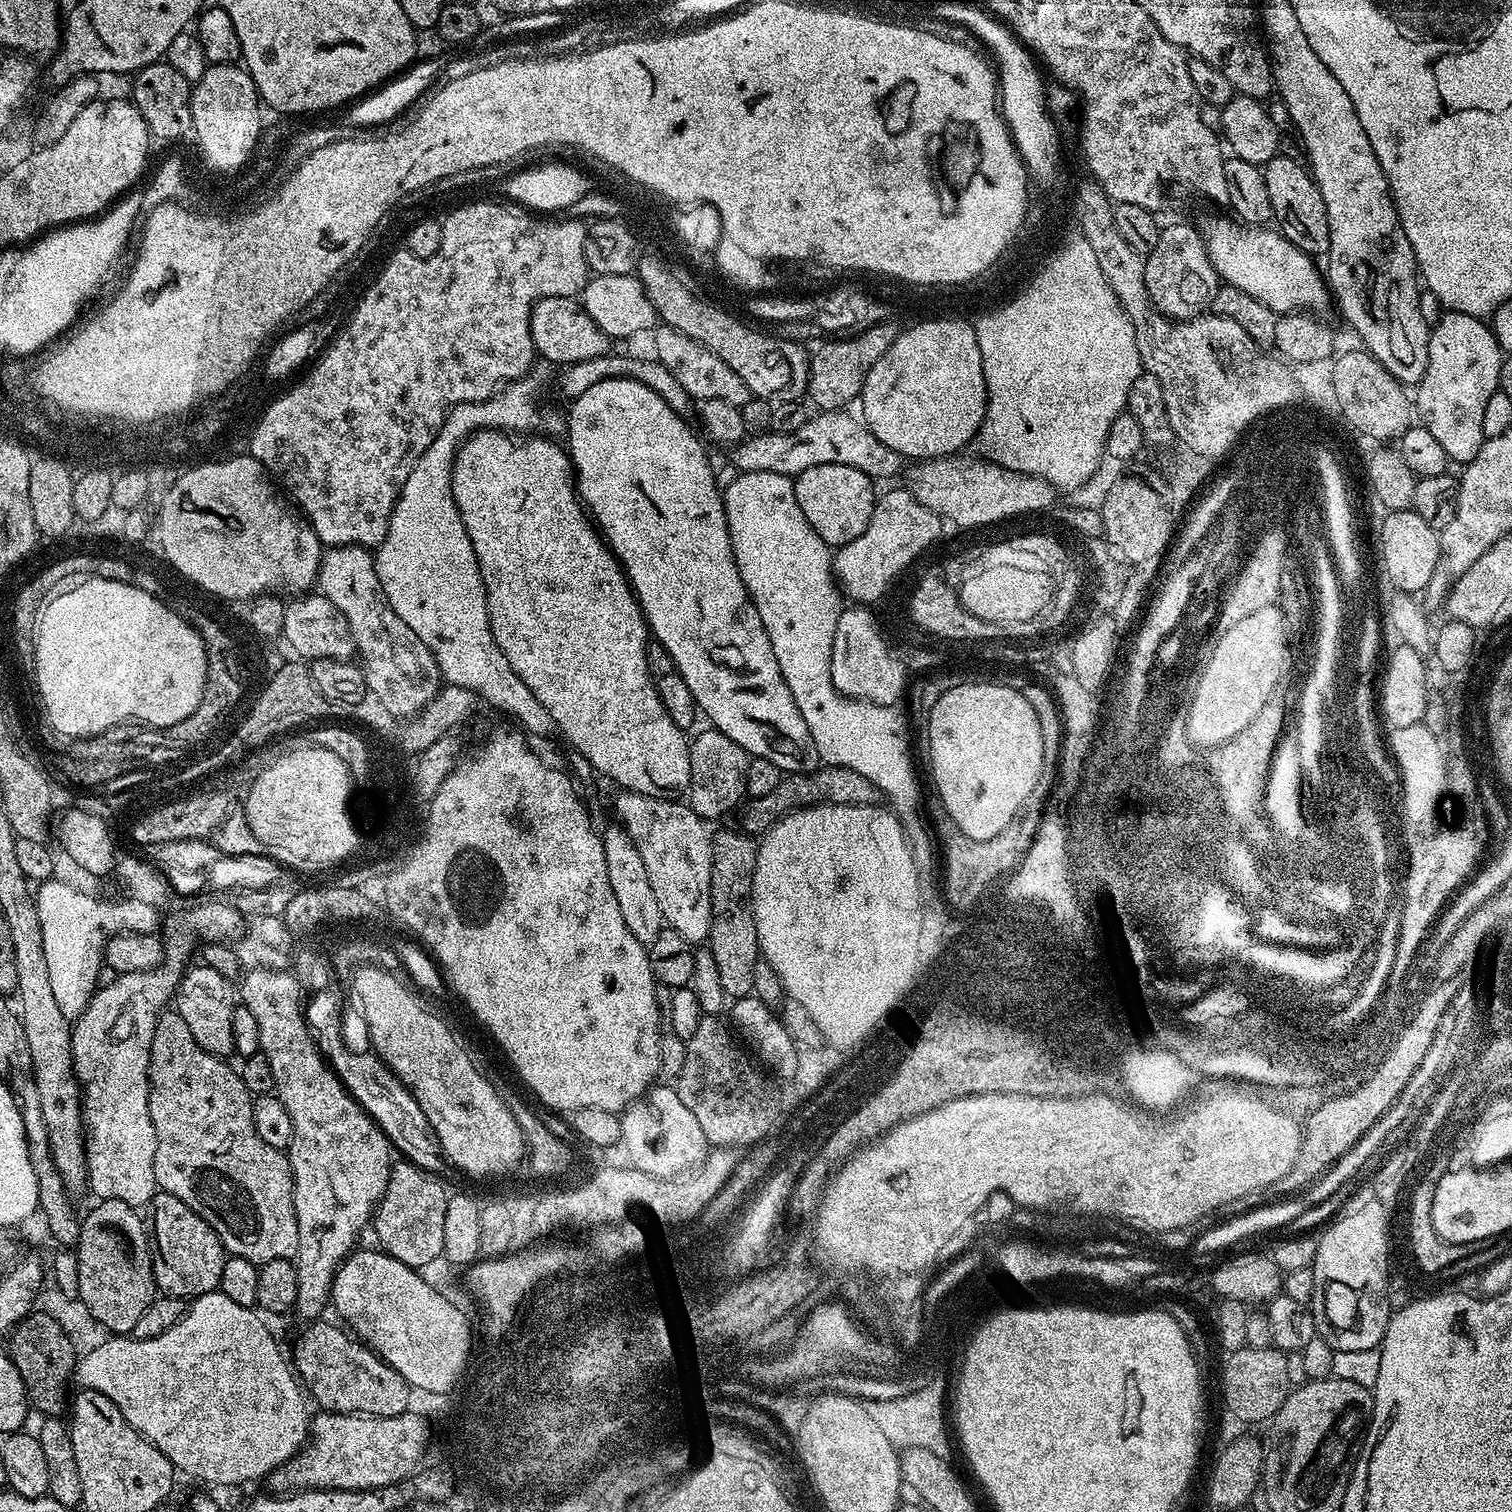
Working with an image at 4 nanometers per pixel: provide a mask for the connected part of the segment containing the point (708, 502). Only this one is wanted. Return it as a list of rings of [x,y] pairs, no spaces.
[[[628,376],[610,378],[602,382],[594,382],[586,394],[571,401],[572,408],[566,415],[566,451],[572,458],[572,467],[576,478],[576,491],[599,533],[604,537],[604,543],[611,548],[620,567],[636,594],[636,601],[640,603],[640,610],[648,622],[651,635],[655,643],[666,646],[666,654],[670,654],[672,667],[679,676],[690,686],[690,694],[694,694],[696,707],[701,713],[708,715],[707,723],[718,729],[726,738],[734,738],[742,750],[748,752],[749,757],[766,758],[766,762],[774,762],[781,773],[814,772],[821,767],[822,761],[818,754],[818,746],[814,746],[814,738],[810,738],[810,729],[802,719],[802,710],[794,702],[794,694],[790,694],[790,686],[786,686],[786,678],[782,678],[782,670],[778,670],[778,658],[774,658],[774,646],[762,626],[762,618],[758,618],[758,610],[752,605],[748,597],[746,586],[742,582],[742,574],[738,574],[736,559],[732,553],[732,543],[726,522],[726,510],[721,485],[716,485],[716,476],[712,473],[712,464],[708,461],[708,452],[702,441],[696,437],[696,432],[684,421],[681,413],[670,410],[650,386],[632,380]]]

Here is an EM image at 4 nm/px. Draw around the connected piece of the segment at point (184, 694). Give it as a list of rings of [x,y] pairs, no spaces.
[[[92,586],[83,590],[76,588],[76,593],[72,596],[64,596],[55,605],[46,610],[43,619],[41,642],[42,659],[42,686],[45,691],[46,707],[52,712],[52,720],[57,726],[62,726],[68,732],[84,732],[89,738],[99,737],[107,733],[108,730],[103,724],[122,722],[123,720],[135,722],[141,720],[141,725],[151,726],[153,729],[161,730],[174,726],[182,722],[188,715],[194,714],[196,707],[203,697],[204,683],[207,677],[204,675],[204,662],[207,660],[207,651],[198,651],[196,636],[188,632],[188,628],[180,625],[179,618],[170,618],[163,610],[158,610],[155,600],[150,600],[148,596],[136,594],[131,589],[121,590],[116,586]]]

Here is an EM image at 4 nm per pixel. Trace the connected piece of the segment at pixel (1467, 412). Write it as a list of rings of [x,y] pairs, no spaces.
[[[1448,310],[1440,317],[1440,321],[1430,328],[1426,374],[1414,388],[1415,415],[1423,428],[1434,434],[1434,438],[1442,445],[1442,450],[1446,450],[1453,465],[1469,464],[1474,458],[1478,458],[1478,450],[1482,450],[1486,439],[1482,430],[1486,401],[1490,399],[1490,394],[1494,394],[1500,387],[1500,367],[1503,361],[1500,343],[1496,341],[1491,327],[1481,317]]]

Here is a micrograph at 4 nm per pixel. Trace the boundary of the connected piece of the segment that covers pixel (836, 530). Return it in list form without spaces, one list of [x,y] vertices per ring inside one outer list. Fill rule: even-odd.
[[[823,464],[810,466],[810,470],[795,477],[794,494],[814,534],[818,534],[818,538],[822,538],[826,546],[839,546],[854,542],[854,538],[858,538],[858,534],[862,534],[862,530],[870,526],[878,495],[878,488],[875,486],[877,487],[873,477],[862,474],[862,470],[854,470],[854,466]]]

